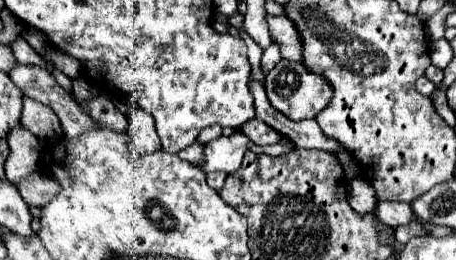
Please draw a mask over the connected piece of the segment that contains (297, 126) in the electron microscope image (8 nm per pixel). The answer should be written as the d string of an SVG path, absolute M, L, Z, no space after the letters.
M250 77L250 93L254 97L256 119L270 125L274 131L282 133L282 137L286 137L288 141L292 141L300 149L324 149L326 153L334 153L334 157L338 157L338 161L340 161L348 179L354 179L354 177L362 175L360 169L356 167L356 159L348 151L344 151L338 141L326 137L314 119L294 123L294 121L286 119L282 113L274 111L270 107L268 97L266 97L264 85L260 81L252 79L252 77Z

